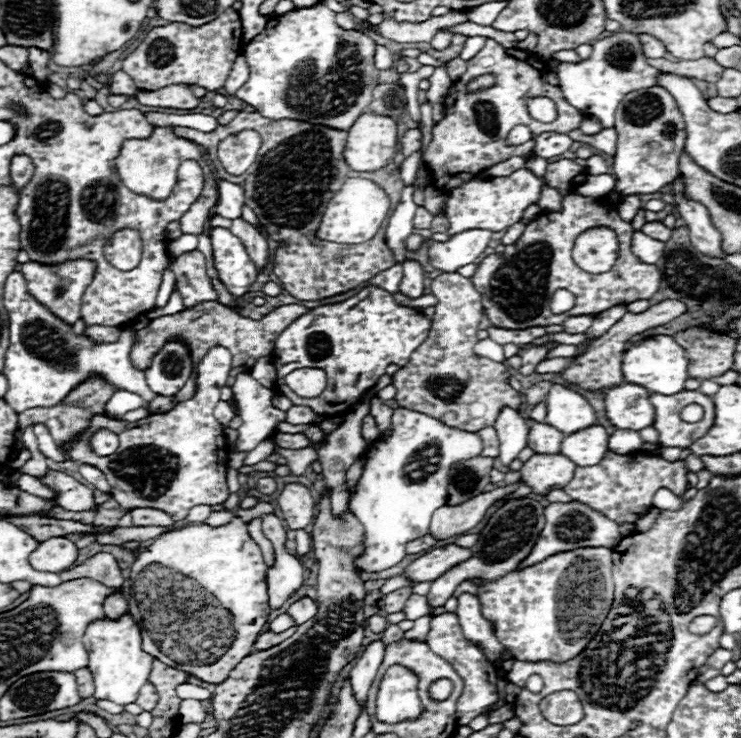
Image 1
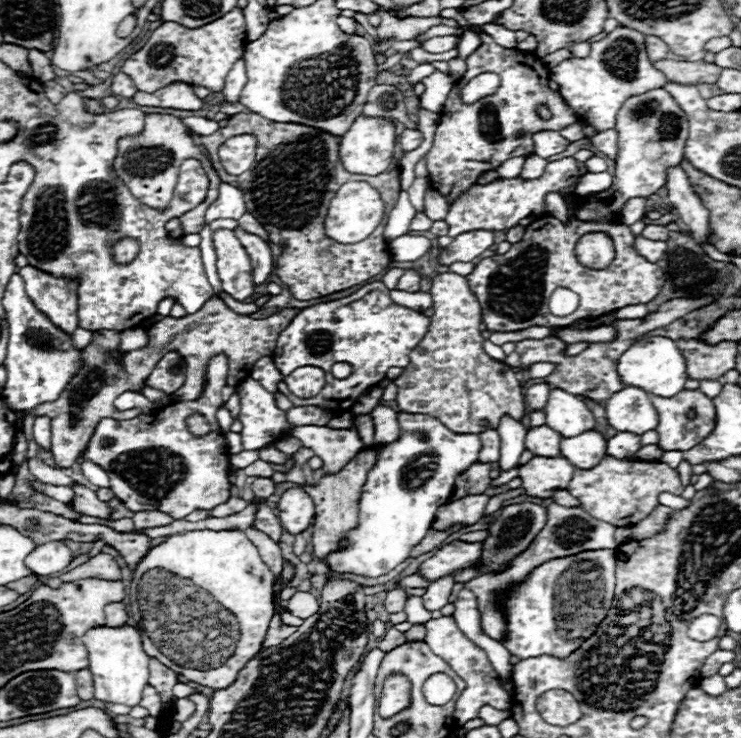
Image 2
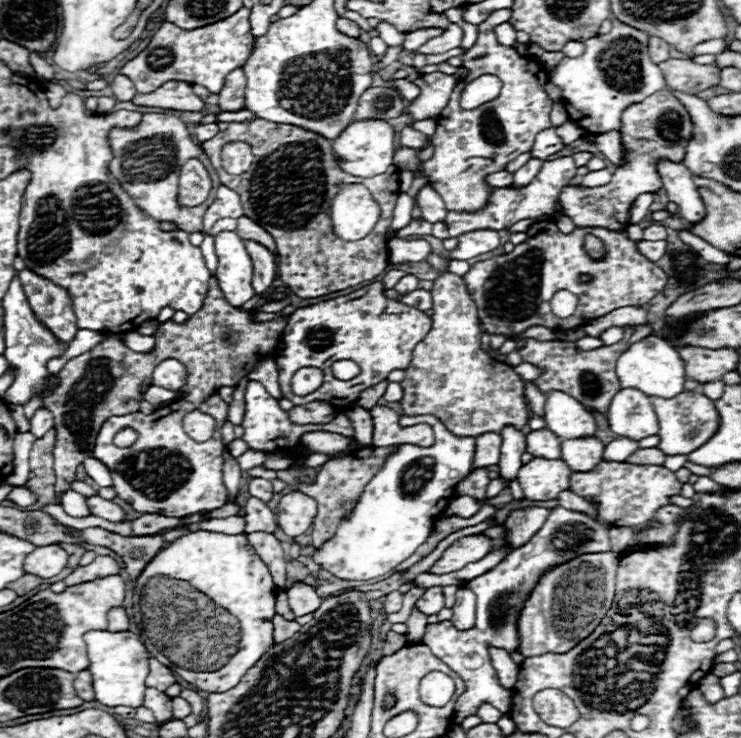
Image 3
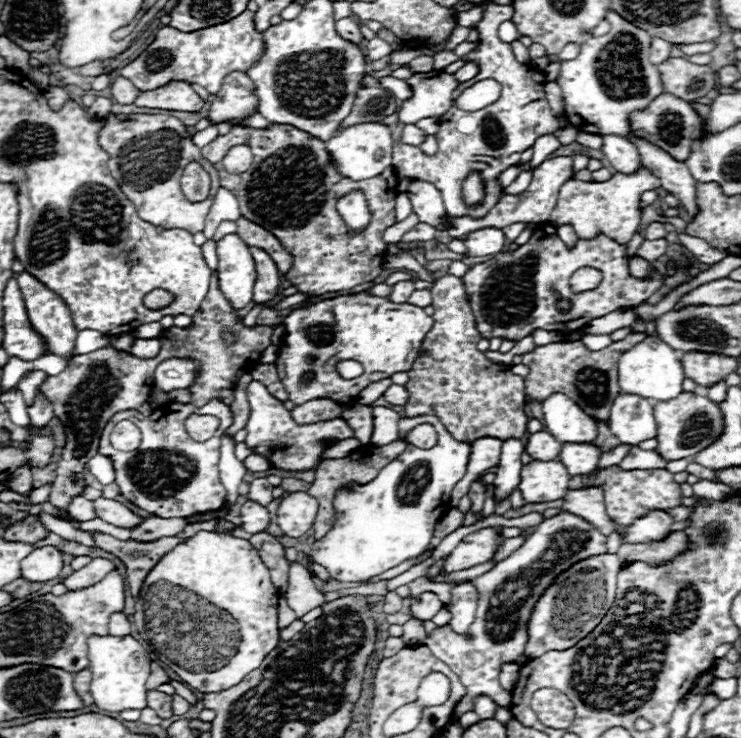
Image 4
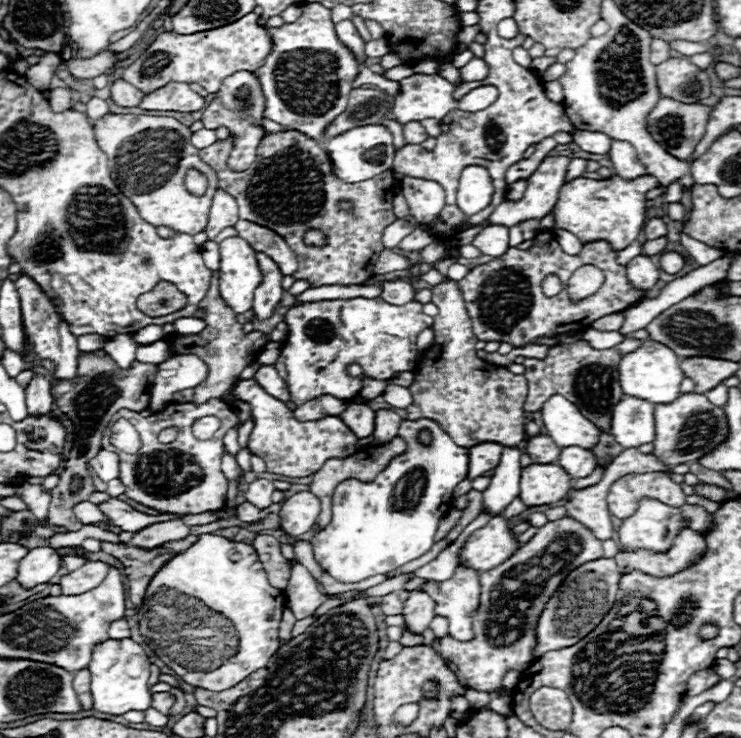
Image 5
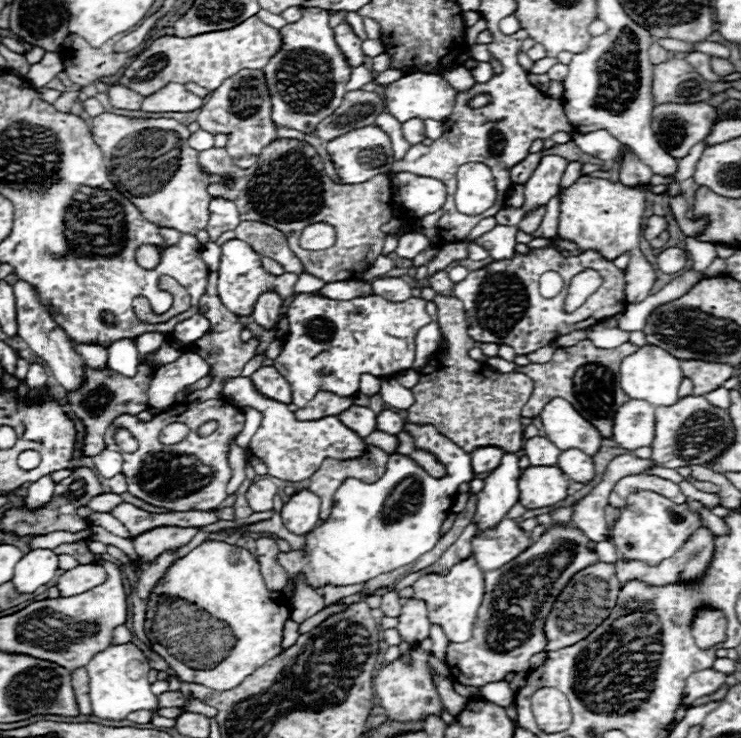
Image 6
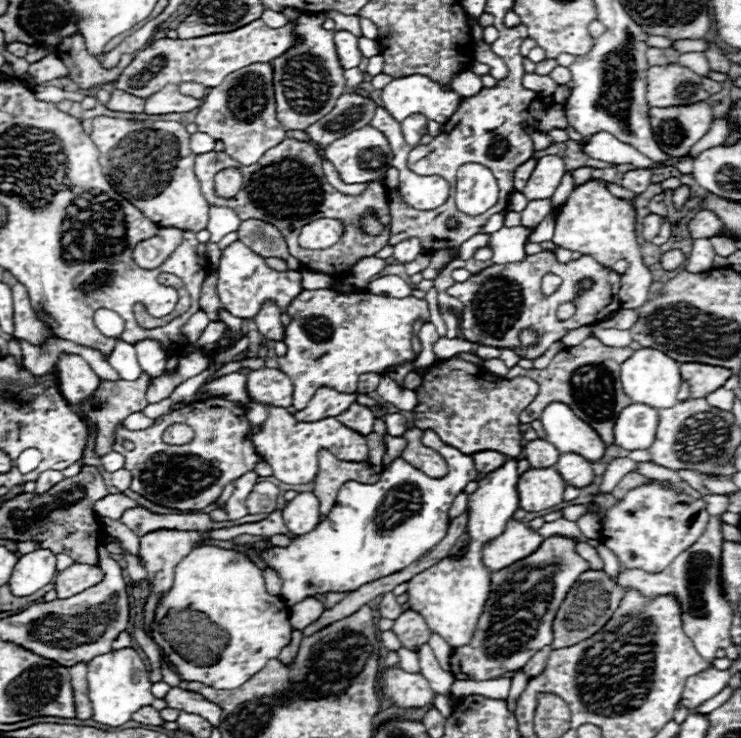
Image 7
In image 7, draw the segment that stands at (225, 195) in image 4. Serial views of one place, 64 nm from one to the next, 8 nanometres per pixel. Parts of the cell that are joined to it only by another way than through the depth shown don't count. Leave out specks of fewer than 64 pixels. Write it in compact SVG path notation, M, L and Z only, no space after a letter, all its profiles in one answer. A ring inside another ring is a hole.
M210 206L210 220L208 220L208 232L210 232L210 242L220 242L226 234L236 232L240 226L240 218L234 210L230 208L214 208Z

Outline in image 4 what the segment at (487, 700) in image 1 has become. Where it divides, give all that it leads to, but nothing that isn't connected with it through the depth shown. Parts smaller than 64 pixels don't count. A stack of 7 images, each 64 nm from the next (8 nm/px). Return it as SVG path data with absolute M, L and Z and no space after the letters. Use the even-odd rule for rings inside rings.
M562 512L554 518L546 518L516 552L498 562L492 570L474 578L474 586L478 588L478 612L470 626L470 634L458 636L448 626L444 626L436 628L424 640L424 644L434 652L434 656L446 662L468 690L456 706L456 720L460 718L460 714L472 710L472 700L480 694L490 696L500 706L510 706L512 694L500 686L500 668L508 662L520 666L528 662L524 648L528 642L528 618L536 602L556 580L556 576L574 566L574 562L604 552L606 536L602 536L590 522L582 520L580 516Z

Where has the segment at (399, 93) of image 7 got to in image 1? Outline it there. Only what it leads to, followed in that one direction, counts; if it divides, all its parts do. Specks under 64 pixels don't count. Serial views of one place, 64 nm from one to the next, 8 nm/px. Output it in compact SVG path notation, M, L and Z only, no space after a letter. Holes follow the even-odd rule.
M436 68L434 74L430 76L430 88L426 90L426 102L430 104L444 104L444 98L452 86L452 78L448 76L446 68Z

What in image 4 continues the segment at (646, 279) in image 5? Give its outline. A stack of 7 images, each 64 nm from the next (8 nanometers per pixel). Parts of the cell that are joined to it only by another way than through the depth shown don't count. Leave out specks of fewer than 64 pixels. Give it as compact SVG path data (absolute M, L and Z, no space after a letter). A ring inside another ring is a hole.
M636 258L636 262L630 262L628 268L630 268L630 272L632 272L634 278L642 278L642 280L644 280L646 276L652 274L650 262L648 262L648 260L642 260L642 258Z

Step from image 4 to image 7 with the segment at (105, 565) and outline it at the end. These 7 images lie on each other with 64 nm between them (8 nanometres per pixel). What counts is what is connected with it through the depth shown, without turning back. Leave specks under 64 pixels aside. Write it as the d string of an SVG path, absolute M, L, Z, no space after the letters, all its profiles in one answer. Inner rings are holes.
M72 564L66 570L58 572L54 578L56 584L56 594L58 598L70 598L74 594L84 592L86 588L98 584L104 578L102 568L98 566L90 566L90 564Z

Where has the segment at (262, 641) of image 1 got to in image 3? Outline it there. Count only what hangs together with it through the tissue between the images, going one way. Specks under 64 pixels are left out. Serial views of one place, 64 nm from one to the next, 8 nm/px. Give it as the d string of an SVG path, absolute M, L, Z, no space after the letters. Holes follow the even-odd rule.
M278 614L274 616L272 622L274 622L274 642L284 642L286 638L290 638L292 634L296 634L300 630L298 622L286 622Z

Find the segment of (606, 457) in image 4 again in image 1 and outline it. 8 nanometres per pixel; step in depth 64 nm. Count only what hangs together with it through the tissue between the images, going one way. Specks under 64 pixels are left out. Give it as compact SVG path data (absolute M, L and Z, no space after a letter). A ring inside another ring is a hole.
M616 430L610 436L610 452L614 454L634 454L642 448L642 440L638 432L630 432L630 430Z

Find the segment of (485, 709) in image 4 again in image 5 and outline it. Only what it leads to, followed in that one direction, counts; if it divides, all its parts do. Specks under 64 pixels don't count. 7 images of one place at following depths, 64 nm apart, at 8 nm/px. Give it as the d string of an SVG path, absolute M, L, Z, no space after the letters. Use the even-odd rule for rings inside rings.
M466 690L466 694L464 694L464 696L468 698L468 702L470 702L470 706L472 706L474 710L478 710L478 708L488 708L488 702L490 702L490 698L488 698L488 694L486 694L486 692Z

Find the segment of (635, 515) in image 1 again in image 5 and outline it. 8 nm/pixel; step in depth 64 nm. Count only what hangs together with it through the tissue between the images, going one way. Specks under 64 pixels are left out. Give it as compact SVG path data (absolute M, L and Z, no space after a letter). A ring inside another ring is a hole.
M648 472L648 474L628 474L618 478L610 486L608 510L618 518L626 518L636 510L638 500L642 496L658 498L670 506L686 504L686 494L682 492L680 484L672 482L670 476L666 476L664 472Z

